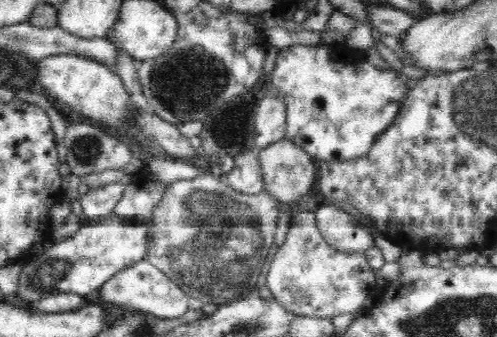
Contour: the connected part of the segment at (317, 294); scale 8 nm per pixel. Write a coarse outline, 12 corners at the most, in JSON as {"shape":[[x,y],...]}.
{"shape":[[292,225],[267,287],[296,317],[354,313],[376,287],[362,253]]}

